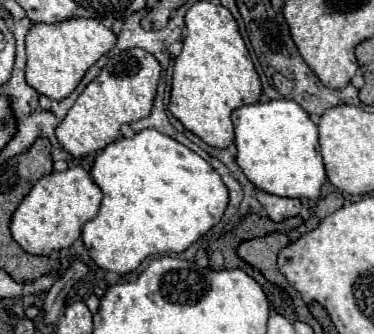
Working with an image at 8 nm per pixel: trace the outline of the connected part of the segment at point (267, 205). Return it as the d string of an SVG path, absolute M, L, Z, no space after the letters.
M257 190L257 200L263 204L263 208L267 210L267 216L273 222L281 222L285 218L297 216L301 210L301 202L297 198L281 198L281 196L273 196Z

